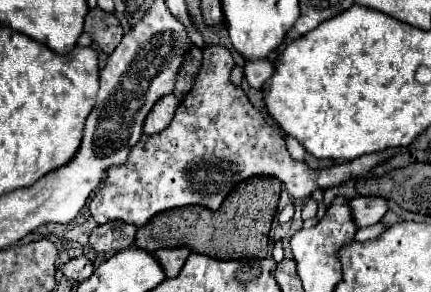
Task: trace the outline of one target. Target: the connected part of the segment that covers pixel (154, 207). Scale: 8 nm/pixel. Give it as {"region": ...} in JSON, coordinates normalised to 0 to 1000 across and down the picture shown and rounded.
{"region":[[[480,154],[471,168],[471,223],[443,312],[415,353],[397,428],[364,462],[332,455],[323,490],[304,503],[295,551],[248,579],[239,640],[206,695],[211,743],[230,771],[285,757],[332,777],[355,736],[434,702],[466,702],[485,723],[503,723],[517,682],[559,620],[592,599],[647,613],[675,675],[698,682],[722,668],[735,640],[763,647],[810,613],[842,606],[875,572],[884,545],[903,545],[903,531],[921,524],[916,510],[861,524],[763,579],[722,579],[712,558],[684,551],[661,503],[652,442],[582,360],[559,298],[531,277],[541,223],[545,209],[517,154]]]}

